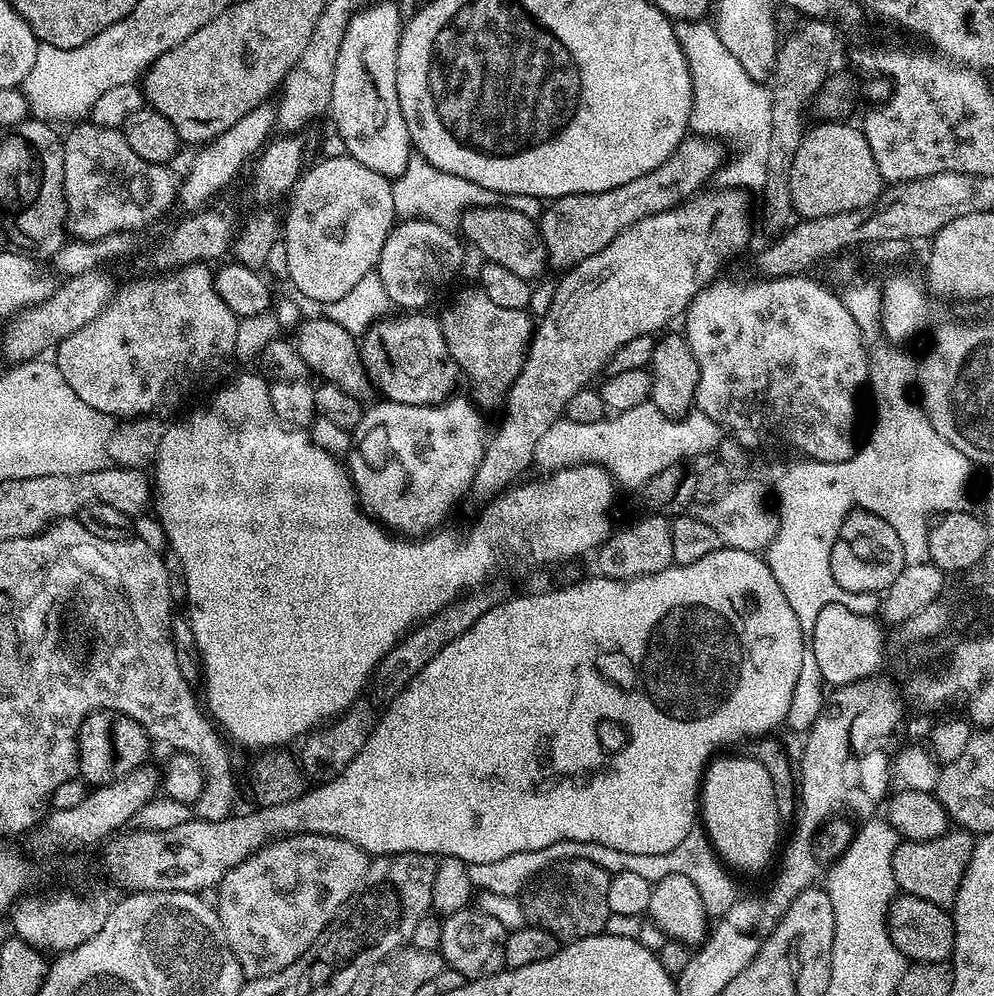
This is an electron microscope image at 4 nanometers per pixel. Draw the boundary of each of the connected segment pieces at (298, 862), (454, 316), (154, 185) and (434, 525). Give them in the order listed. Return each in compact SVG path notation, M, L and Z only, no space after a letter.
M302 832L289 834L265 844L257 852L250 854L242 862L238 862L238 866L230 869L221 878L218 887L215 889L214 907L217 914L220 915L222 930L226 934L226 942L230 946L234 958L238 958L238 966L244 972L245 977L253 980L254 978L269 976L275 972L281 972L286 966L290 966L295 960L302 958L302 954L306 954L306 950L310 950L310 946L316 941L318 934L322 934L322 930L326 930L326 926L336 917L338 910L361 887L369 863L369 853L362 851L358 845L352 844L349 840L343 840L337 836L323 836L318 832Z
M472 286L458 293L456 301L438 316L449 354L459 371L472 379L471 395L481 409L499 409L518 378L534 331L534 320L528 315L525 310L506 310L497 306L480 287Z
M80 122L73 128L76 129L68 137L65 135L62 143L66 228L75 239L101 240L103 236L115 232L144 230L147 224L152 224L159 216L166 215L171 204L177 203L178 176L171 172L173 169L138 158L138 154L130 150L130 142L126 142L120 128L103 128L91 122Z
M452 394L444 399L439 404L428 405L406 405L395 404L391 402L381 402L376 404L372 409L368 408L363 413L360 421L351 429L350 435L356 441L352 444L352 449L348 452L348 460L346 459L346 467L352 477L352 485L356 487L356 495L369 516L380 521L385 528L396 534L403 534L408 538L420 538L429 532L437 531L445 523L444 520L448 516L448 511L463 498L464 495L469 495L472 483L474 482L474 474L478 474L478 466L484 457L484 449L486 447L486 432L484 436L484 420L481 409L467 395L458 396Z

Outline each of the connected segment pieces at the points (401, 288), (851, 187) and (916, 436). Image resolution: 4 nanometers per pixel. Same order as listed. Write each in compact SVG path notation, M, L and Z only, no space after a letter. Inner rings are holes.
M421 217L406 218L393 225L376 267L393 305L398 304L402 310L425 309L438 290L459 272L464 260L463 243L451 232L449 227Z
M820 122L817 128L805 131L790 169L790 194L801 218L826 218L828 214L868 208L881 191L878 162L874 162L870 142L859 127L851 128L848 122Z
M880 342L880 345L875 349L874 347L870 352L870 359L868 362L868 382L867 387L872 388L872 404L876 407L876 421L872 424L872 433L868 436L868 441L861 443L857 447L856 453L844 462L844 476L868 476L868 503L864 506L867 511L882 516L890 522L890 526L894 526L894 530L898 534L898 538L902 542L902 550L904 551L905 564L923 564L929 559L928 557L928 529L930 521L933 518L939 517L945 512L959 512L967 509L968 504L968 483L972 480L972 471L974 465L971 460L966 458L966 454L962 454L962 450L955 448L950 442L946 442L946 438L942 438L942 434L938 434L938 430L934 430L934 426L930 426L927 414L924 409L920 407L915 399L912 400L908 397L908 375L913 375L914 360L907 356L904 352L899 352L899 347L889 346L887 343Z

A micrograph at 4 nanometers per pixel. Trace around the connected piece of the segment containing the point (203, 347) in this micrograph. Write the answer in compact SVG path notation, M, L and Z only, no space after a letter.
M201 262L188 264L185 268L177 268L171 274L153 275L153 280L132 280L125 288L123 285L117 291L114 299L101 310L92 322L82 326L82 330L70 334L61 344L56 345L54 363L56 369L62 374L62 378L66 378L66 386L70 386L70 390L74 390L74 394L78 394L78 398L82 398L82 402L86 402L86 406L94 406L94 410L113 418L155 417L160 414L156 412L174 411L183 400L190 399L195 392L200 392L203 388L215 389L225 379L223 376L231 370L232 360L234 361L236 356L238 318L232 313L230 306L226 306L226 302L222 302L222 298L218 298L218 290L212 281L213 275L213 269L207 263Z

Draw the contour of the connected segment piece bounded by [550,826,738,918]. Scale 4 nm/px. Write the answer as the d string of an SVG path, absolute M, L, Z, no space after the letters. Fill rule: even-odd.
M698 826L688 831L686 838L682 838L682 842L674 846L674 849L664 851L662 854L630 854L628 851L602 846L601 843L582 842L581 840L563 840L551 843L550 846L552 847L552 865L566 860L594 862L596 866L602 866L610 874L628 872L641 875L646 881L652 883L669 877L670 874L682 874L683 877L690 878L690 882L694 882L704 908L712 918L719 918L727 913L738 898L738 893L735 892L734 884L729 876L731 873L716 855L707 833Z

